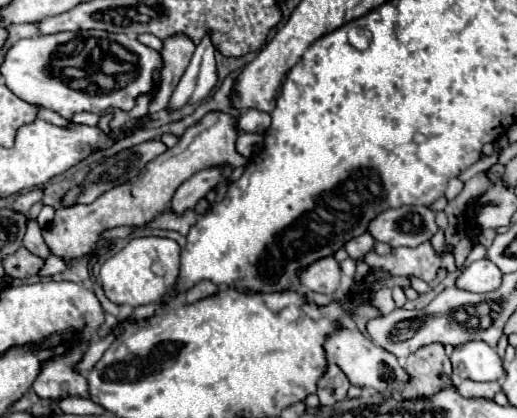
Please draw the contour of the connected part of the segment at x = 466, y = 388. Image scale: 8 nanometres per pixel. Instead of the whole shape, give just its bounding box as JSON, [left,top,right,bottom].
[453,377,501,399]

